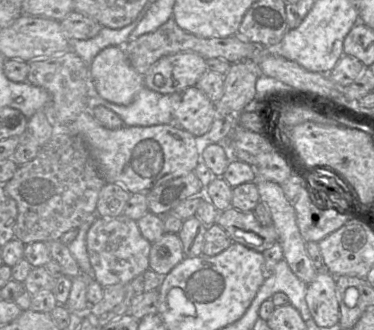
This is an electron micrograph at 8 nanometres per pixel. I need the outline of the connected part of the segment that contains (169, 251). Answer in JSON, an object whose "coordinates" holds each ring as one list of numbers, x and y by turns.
{"coordinates":[[167,233,151,245,150,269,166,276,185,258,183,244,178,234]]}

